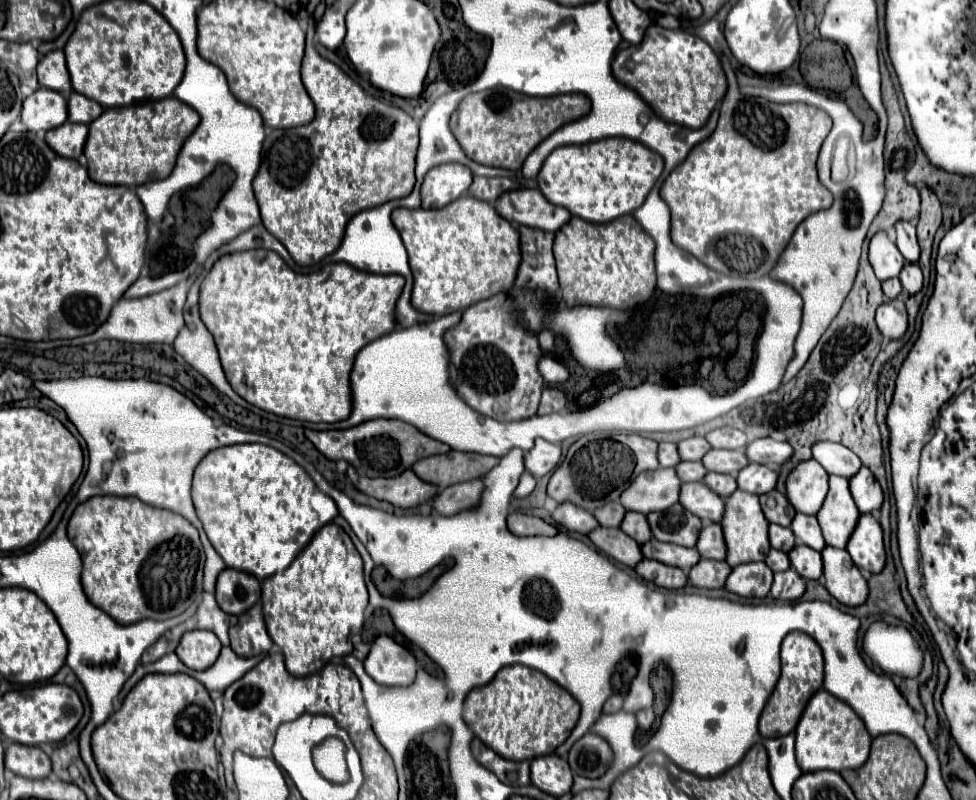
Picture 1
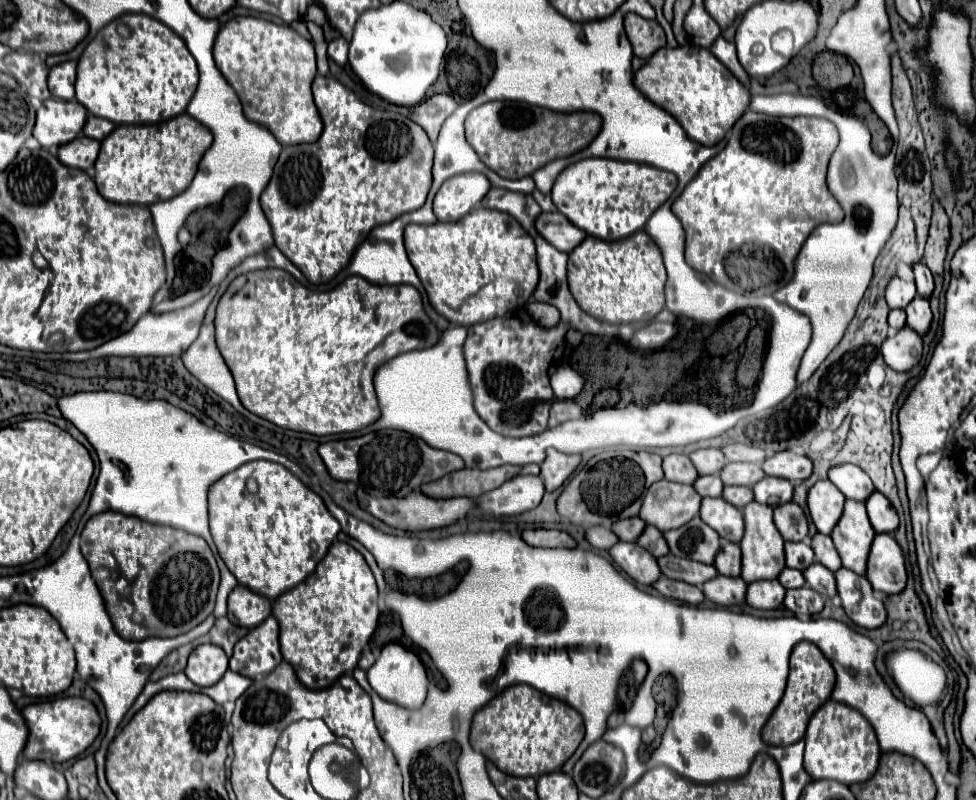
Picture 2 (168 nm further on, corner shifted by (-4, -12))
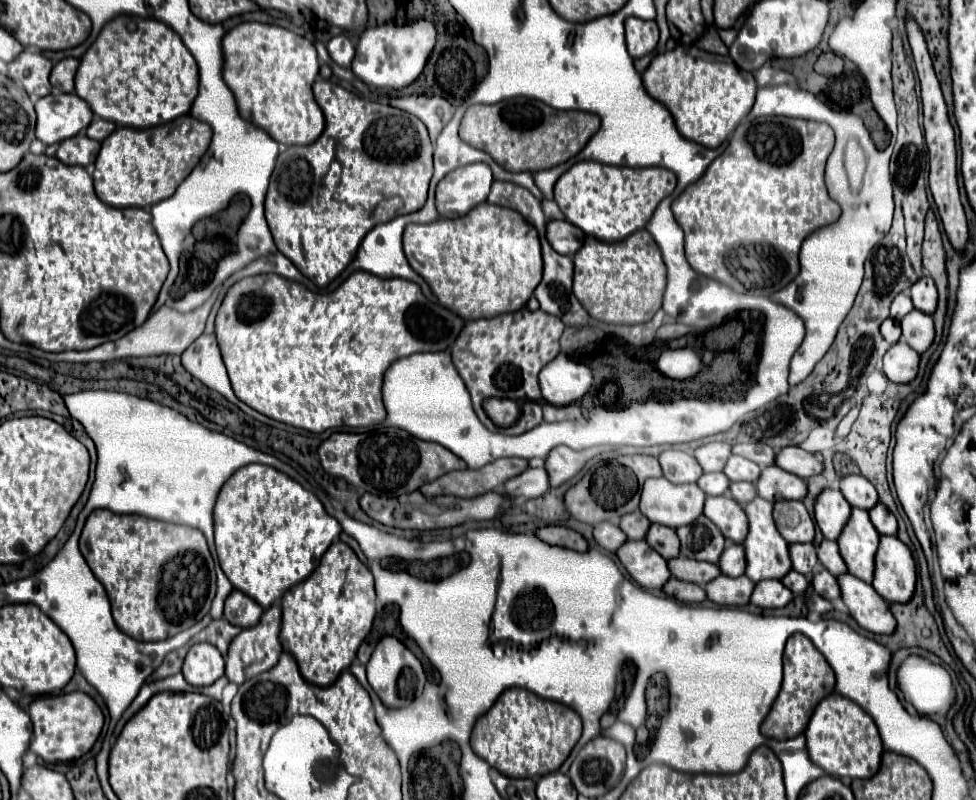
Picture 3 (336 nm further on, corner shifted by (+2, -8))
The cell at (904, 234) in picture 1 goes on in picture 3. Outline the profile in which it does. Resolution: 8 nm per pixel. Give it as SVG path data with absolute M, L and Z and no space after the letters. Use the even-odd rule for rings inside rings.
M931 276L919 278L911 286L909 294L911 294L911 300L913 300L917 310L921 310L925 314L933 314L935 312L935 306L937 306L937 288L935 288Z

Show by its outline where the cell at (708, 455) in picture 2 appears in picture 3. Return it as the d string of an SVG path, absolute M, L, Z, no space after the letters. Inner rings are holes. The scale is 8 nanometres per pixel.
M709 442L699 446L693 456L701 464L703 472L721 472L731 456L731 446L725 442Z

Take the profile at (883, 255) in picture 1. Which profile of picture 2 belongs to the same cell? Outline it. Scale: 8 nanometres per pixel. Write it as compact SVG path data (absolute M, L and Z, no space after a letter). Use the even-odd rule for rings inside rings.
M893 278L887 286L887 304L889 308L905 308L915 296L917 296L917 290L915 290L915 284L909 284L901 278Z

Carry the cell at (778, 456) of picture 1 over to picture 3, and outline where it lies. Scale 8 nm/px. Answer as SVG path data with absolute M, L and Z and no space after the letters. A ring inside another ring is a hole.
M787 446L787 448L783 448L783 450L777 454L775 464L777 464L779 468L783 468L783 470L795 474L795 476L799 476L799 478L809 478L809 476L815 476L815 474L819 474L819 472L823 470L821 462L819 462L813 454L801 450L801 448L797 448L797 446Z

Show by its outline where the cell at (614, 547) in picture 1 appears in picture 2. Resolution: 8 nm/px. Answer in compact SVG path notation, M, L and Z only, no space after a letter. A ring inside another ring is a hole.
M619 542L609 550L611 558L617 562L617 566L627 572L635 582L639 584L653 584L657 578L661 578L661 570L657 564L657 558L651 556L645 548L639 548L639 544L631 542Z

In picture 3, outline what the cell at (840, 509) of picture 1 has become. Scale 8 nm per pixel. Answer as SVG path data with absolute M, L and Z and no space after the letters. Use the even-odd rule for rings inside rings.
M851 508L851 518L845 524L837 544L849 574L871 584L873 556L879 544L879 532L873 528L867 510Z

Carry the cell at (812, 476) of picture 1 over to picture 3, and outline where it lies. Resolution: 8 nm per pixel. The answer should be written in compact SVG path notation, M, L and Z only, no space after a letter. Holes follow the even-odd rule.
M823 488L815 500L815 520L821 528L823 536L829 540L837 540L845 520L849 520L851 506L837 488Z

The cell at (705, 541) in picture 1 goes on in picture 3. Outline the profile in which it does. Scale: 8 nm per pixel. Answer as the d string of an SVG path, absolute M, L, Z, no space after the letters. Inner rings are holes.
M729 544L719 558L719 568L727 576L741 576L745 572L745 550L741 544Z

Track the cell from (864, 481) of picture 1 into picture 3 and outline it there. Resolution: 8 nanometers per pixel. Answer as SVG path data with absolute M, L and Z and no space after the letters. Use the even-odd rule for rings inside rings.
M879 502L869 510L869 518L879 534L895 534L897 532L897 520L895 516Z

